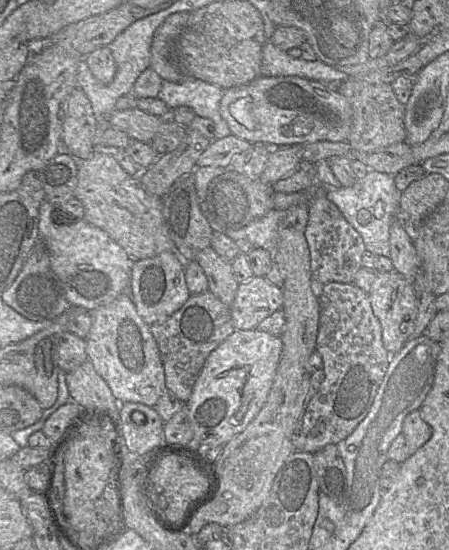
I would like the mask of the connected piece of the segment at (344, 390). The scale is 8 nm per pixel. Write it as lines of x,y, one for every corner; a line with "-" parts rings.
330,282
324,284
318,302
319,325
315,350
322,357
325,376
318,392
307,407
302,429
292,437
294,450
311,453
321,450
328,444
337,445
366,417
391,359
391,355
383,345
381,324
373,313
368,293
353,283

